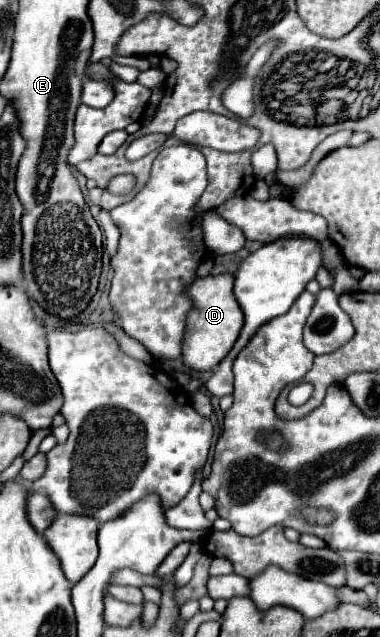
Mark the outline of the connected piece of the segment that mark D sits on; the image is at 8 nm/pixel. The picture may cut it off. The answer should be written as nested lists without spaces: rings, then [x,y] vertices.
[[[222,273],[222,275],[210,275],[204,279],[196,279],[188,287],[188,295],[194,299],[194,307],[188,315],[188,327],[184,337],[184,349],[182,359],[190,369],[196,371],[210,371],[214,369],[232,349],[236,343],[242,327],[244,327],[244,313],[234,297],[234,275]]]

